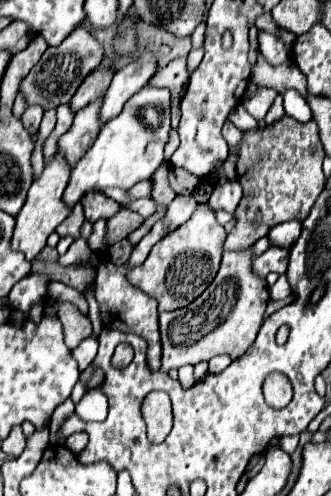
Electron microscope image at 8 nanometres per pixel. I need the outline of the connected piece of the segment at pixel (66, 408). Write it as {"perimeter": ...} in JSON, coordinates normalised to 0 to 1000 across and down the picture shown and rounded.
{"perimeter":[[[202,802],[196,810],[184,810],[184,815],[166,823],[166,831],[160,831],[160,839],[154,839],[154,891],[160,891],[160,895],[196,895],[190,887],[172,883],[172,863],[178,863],[178,855],[184,855],[184,847],[221,831],[221,823],[227,823],[227,815],[221,815],[215,802]]]}

